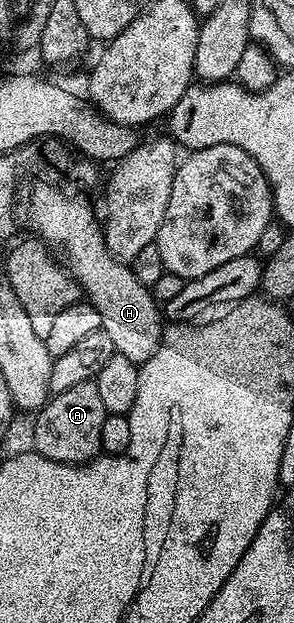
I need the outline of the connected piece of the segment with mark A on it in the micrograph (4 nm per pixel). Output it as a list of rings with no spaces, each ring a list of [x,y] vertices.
[[[95,381],[77,383],[77,387],[69,387],[65,391],[54,394],[41,409],[34,414],[35,430],[33,431],[36,445],[34,452],[40,453],[45,459],[53,459],[57,463],[66,465],[86,465],[100,456],[103,444],[101,443],[101,427],[105,424],[108,413],[105,403],[101,403],[101,394],[97,391]]]

